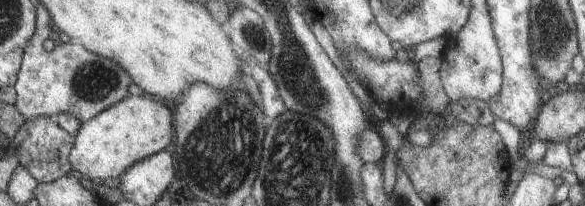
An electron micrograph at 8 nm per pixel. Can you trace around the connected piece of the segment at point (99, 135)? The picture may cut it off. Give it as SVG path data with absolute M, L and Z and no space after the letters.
M145 94L130 96L81 125L69 155L70 166L92 181L113 181L138 162L164 151L173 133L173 115L163 103Z

